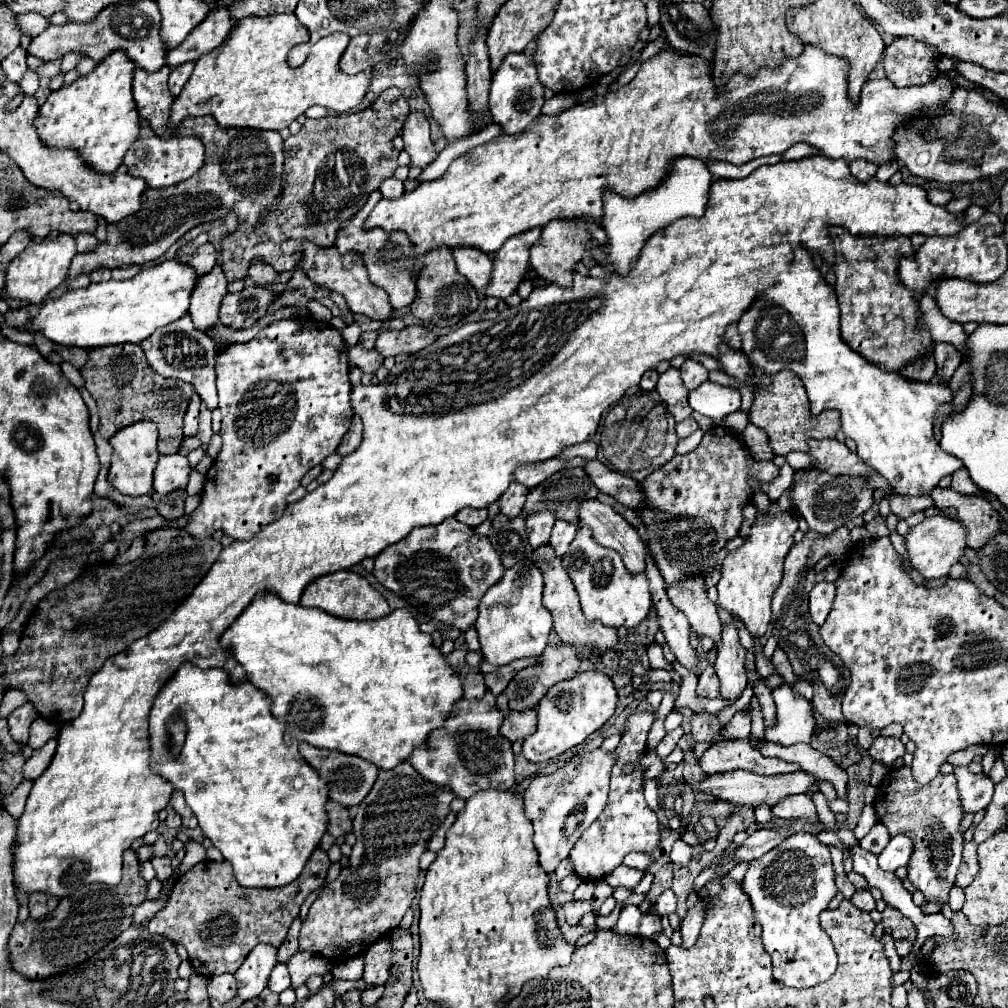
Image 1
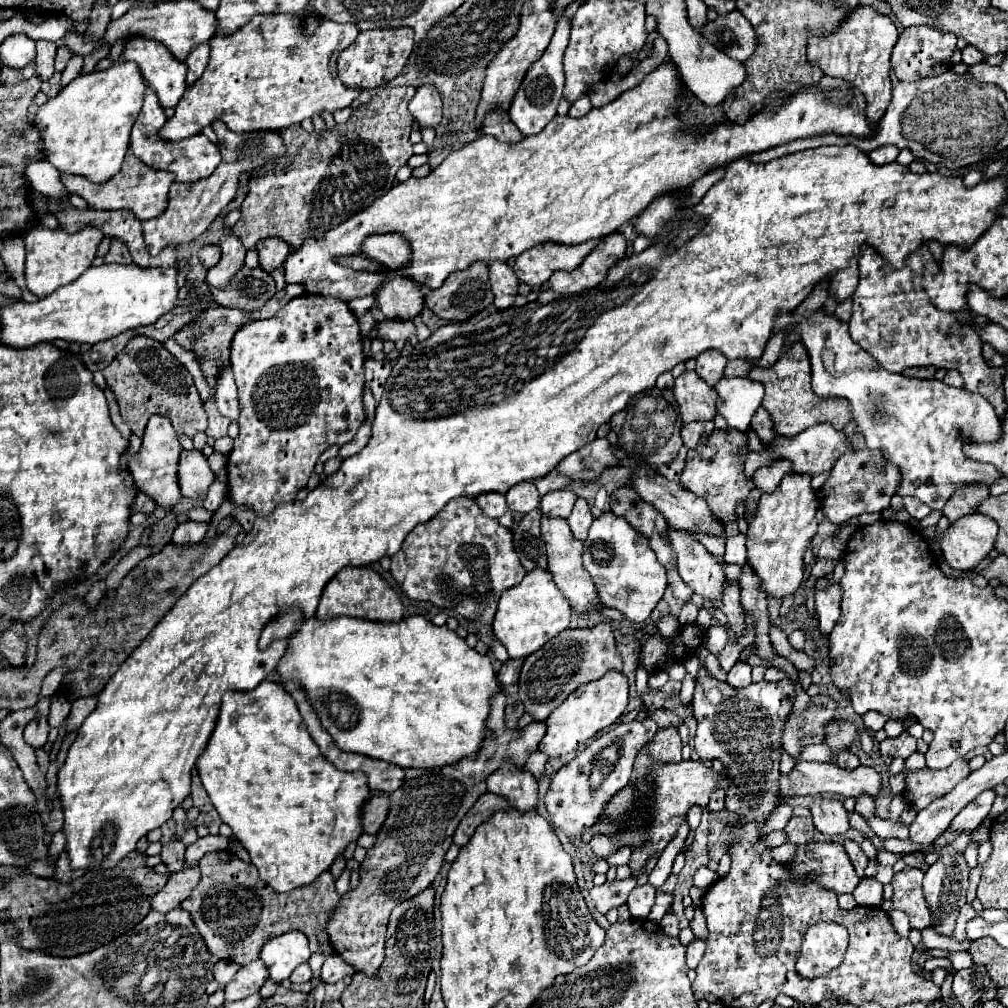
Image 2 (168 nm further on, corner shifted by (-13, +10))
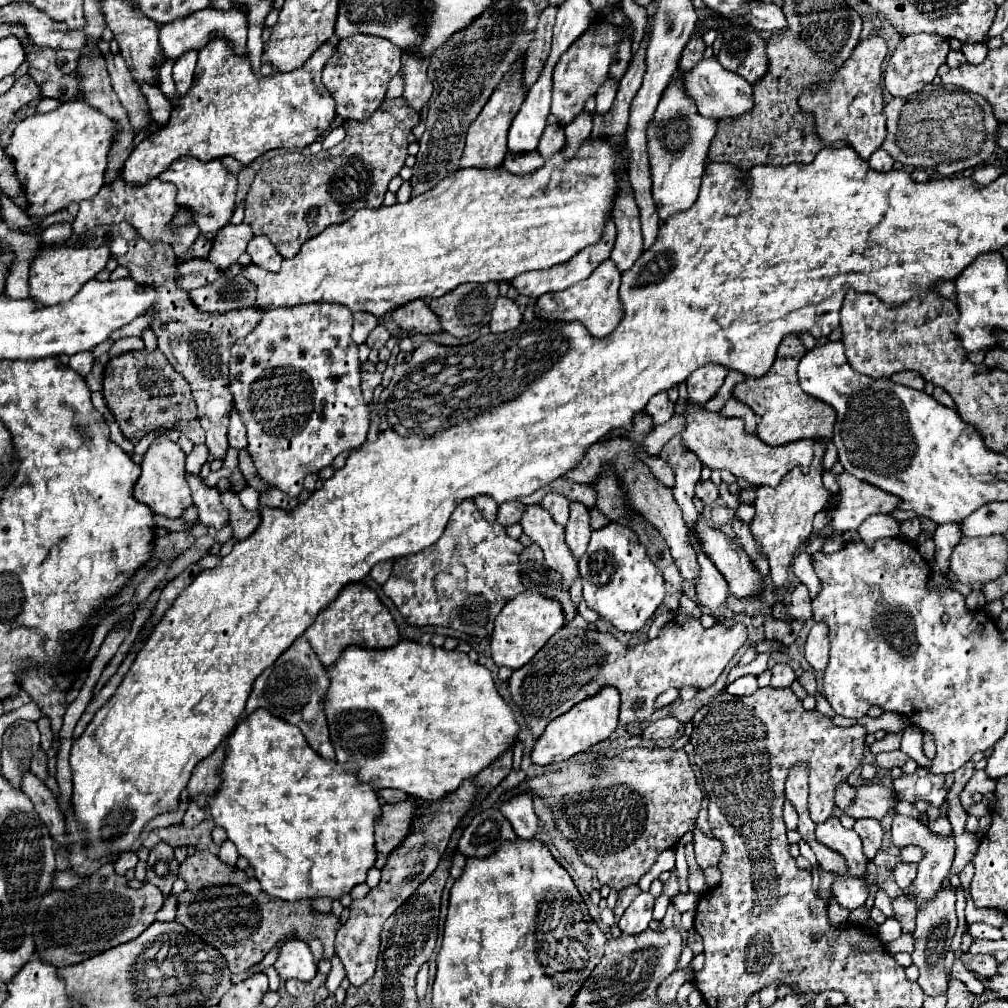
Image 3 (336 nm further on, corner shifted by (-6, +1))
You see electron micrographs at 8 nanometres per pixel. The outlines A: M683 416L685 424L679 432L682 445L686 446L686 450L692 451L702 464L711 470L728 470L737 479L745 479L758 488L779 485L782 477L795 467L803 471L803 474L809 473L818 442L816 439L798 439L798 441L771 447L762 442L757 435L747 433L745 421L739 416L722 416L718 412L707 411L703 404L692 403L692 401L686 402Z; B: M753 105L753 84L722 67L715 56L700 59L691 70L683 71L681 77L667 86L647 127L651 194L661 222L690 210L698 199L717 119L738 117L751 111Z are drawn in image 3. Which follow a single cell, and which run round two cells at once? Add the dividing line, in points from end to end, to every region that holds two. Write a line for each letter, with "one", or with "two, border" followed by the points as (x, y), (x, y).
A: one
B: two, border (681, 77), (684, 91), (697, 108), (697, 111), (703, 116), (716, 120)

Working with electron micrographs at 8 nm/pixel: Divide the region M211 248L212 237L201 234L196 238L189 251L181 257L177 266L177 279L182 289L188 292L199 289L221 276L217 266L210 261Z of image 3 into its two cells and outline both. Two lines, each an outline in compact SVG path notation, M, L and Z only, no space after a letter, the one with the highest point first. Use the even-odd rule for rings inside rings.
M201 234L196 238L189 251L181 257L180 261L190 260L193 258L209 258L209 252L212 248L212 237Z
M193 258L180 261L177 269L179 284L182 289L188 292L205 287L221 276L217 266L210 261L210 258Z

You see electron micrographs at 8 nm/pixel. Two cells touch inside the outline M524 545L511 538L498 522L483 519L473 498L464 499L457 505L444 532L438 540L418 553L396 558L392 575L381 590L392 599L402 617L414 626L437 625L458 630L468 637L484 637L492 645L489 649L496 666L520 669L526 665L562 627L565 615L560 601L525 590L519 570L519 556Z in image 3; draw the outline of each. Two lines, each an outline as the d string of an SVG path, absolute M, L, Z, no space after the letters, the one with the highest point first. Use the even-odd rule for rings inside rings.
M473 498L464 499L454 509L444 532L433 545L394 560L392 575L381 590L411 625L450 627L476 640L477 637L487 640L504 605L525 590L519 570L519 556L523 549L524 545L507 535L498 522L490 523L483 519Z
M524 590L523 593L510 599L504 608L500 611L495 619L492 635L487 639L487 643L492 645L492 649L489 649L491 658L496 663L496 666L509 667L511 670L520 669L520 667L526 665L544 645L550 640L558 631L565 627L565 615L560 601L556 598L549 598L540 595L537 591Z

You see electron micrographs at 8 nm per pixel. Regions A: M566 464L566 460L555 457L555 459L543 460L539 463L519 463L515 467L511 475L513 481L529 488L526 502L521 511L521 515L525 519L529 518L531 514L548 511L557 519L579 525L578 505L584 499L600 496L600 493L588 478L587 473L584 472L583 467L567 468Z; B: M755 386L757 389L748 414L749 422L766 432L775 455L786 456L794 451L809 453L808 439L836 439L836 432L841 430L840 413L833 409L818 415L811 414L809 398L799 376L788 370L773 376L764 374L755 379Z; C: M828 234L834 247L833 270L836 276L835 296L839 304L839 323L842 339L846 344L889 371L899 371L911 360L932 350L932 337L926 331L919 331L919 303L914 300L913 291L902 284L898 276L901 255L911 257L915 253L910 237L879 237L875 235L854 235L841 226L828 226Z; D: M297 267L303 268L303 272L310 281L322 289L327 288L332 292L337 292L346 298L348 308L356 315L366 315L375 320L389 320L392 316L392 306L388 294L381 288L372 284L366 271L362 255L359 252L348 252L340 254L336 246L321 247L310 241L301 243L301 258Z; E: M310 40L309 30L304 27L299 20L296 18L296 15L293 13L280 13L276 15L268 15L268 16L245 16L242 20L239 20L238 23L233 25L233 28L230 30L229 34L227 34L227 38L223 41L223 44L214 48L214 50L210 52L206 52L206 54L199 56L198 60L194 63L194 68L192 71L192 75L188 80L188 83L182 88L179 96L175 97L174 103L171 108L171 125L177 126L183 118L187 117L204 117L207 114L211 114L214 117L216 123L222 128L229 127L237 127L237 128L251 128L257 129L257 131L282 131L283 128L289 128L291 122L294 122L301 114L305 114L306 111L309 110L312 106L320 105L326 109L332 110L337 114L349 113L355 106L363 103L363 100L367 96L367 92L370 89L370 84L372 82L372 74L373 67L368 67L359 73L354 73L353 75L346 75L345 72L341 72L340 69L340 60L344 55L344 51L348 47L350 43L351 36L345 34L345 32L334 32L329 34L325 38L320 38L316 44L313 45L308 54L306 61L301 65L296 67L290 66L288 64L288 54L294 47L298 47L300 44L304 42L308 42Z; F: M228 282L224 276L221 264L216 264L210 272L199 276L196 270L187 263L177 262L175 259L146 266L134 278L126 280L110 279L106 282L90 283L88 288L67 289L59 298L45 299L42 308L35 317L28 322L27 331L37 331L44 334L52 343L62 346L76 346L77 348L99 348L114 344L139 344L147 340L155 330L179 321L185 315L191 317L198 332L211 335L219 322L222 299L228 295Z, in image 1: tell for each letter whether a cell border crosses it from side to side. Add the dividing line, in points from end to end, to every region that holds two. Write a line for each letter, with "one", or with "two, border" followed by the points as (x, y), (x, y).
A: two, border (565, 467), (547, 477), (529, 489)
B: one
C: one
D: one
E: one
F: two, border (199, 276), (189, 298), (189, 314)

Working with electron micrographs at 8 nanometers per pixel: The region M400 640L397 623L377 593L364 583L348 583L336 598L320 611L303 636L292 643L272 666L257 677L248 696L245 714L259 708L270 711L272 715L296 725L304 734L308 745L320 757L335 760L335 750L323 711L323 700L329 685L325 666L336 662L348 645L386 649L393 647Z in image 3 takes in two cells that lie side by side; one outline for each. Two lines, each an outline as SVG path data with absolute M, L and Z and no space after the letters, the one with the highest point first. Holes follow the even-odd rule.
M361 582L345 585L336 598L323 611L320 611L303 636L324 666L336 662L340 653L348 645L358 645L367 649L386 649L401 640L391 611L380 601L371 587Z
M300 636L292 643L286 652L261 673L254 682L253 689L248 696L245 714L257 709L270 711L272 715L281 717L291 725L296 725L304 734L306 742L320 757L335 760L335 750L332 746L326 715L323 711L323 700L329 685L325 666L322 665L308 640Z

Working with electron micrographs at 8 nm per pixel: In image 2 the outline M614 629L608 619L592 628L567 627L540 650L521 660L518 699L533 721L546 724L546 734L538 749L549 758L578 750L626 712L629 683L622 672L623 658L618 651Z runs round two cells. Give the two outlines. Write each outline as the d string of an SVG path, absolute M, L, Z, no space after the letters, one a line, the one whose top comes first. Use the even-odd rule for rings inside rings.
M605 619L595 624L592 628L577 627L569 628L559 632L557 636L551 638L547 644L541 646L540 650L533 652L521 660L522 668L517 677L518 683L518 699L524 705L524 712L530 714L535 722L544 722L547 717L558 708L565 699L578 688L587 682L597 680L611 670L622 672L623 658L618 651L616 639L614 638L614 624Z
M611 670L597 680L578 686L544 721L546 734L539 742L539 751L549 758L557 758L578 750L590 738L594 739L596 735L604 732L605 728L612 726L626 712L629 702L627 680L623 672Z

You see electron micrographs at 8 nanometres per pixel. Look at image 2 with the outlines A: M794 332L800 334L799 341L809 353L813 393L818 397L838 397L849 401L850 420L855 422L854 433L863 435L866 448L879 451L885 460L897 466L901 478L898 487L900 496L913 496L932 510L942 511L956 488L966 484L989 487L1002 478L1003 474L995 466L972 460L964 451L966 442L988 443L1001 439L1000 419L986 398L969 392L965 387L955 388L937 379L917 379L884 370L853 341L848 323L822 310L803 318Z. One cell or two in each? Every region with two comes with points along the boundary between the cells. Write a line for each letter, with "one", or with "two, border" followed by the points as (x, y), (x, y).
A: one

